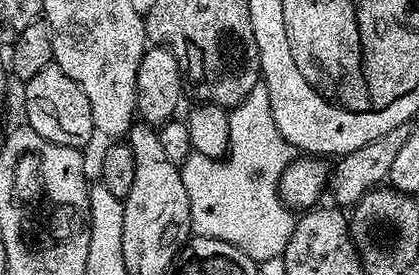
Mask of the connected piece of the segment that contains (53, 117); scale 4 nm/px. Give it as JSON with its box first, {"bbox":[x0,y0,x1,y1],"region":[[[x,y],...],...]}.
{"bbox":[22,64,96,149],"region":[[[51,64],[44,71],[32,75],[32,79],[24,82],[22,97],[26,100],[25,124],[36,131],[36,135],[44,135],[52,143],[60,143],[64,147],[82,149],[96,137],[92,123],[92,107],[88,107],[88,99],[84,91],[59,65]]]}

